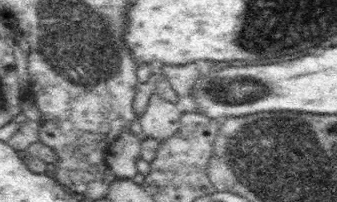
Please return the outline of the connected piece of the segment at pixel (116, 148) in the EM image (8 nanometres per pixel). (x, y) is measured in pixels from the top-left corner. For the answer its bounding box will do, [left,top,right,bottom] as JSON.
[109,130,143,181]

